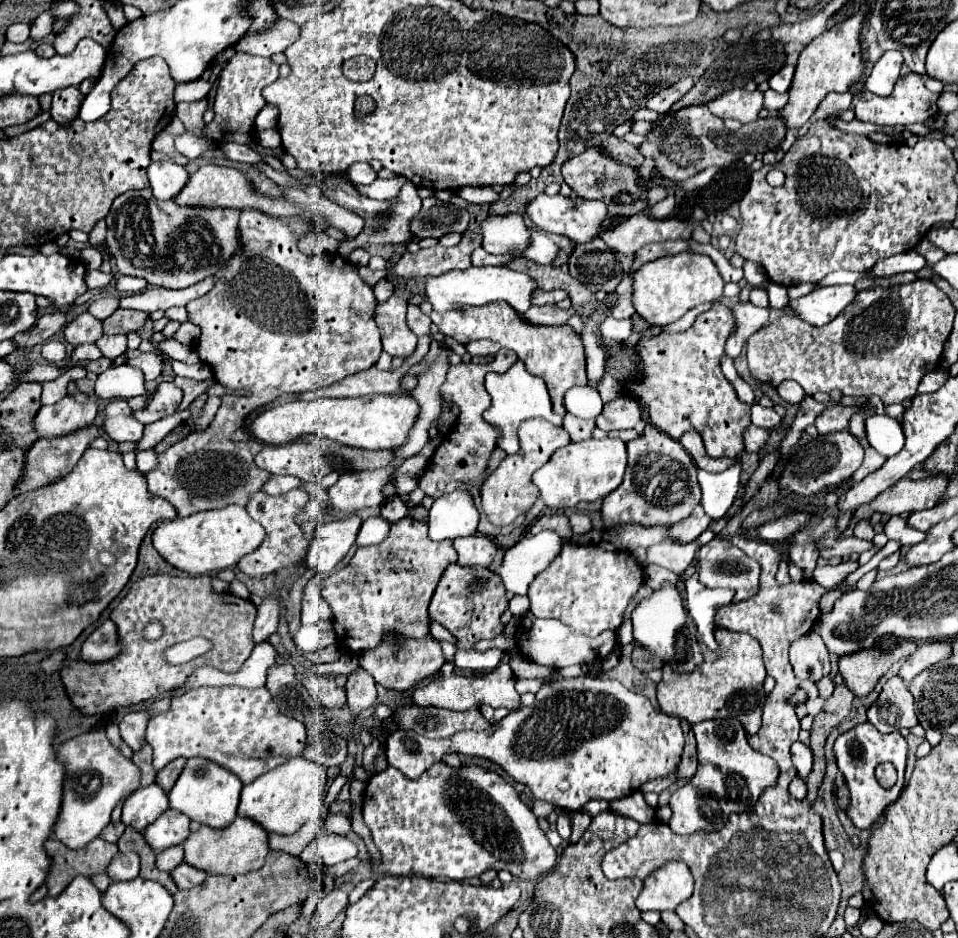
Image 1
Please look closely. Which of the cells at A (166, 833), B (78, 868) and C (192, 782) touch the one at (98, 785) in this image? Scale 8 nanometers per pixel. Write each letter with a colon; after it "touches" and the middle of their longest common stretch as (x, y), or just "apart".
A: apart
B: touches (73, 848)
C: apart

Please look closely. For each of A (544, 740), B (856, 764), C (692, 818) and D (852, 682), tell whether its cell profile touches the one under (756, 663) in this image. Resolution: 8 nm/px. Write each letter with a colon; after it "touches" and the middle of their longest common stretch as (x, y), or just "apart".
A: touches (668, 715)
B: apart
C: touches (724, 718)
D: apart

